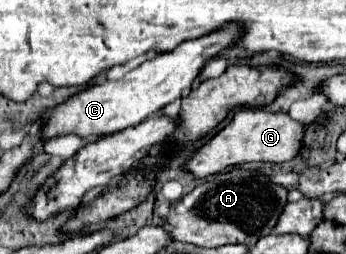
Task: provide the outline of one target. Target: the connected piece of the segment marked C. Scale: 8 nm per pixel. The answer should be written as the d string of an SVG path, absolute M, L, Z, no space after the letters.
M232 23L216 33L204 35L200 39L184 41L174 51L158 55L150 61L144 61L140 67L132 69L118 81L104 81L102 85L92 85L64 103L50 109L46 115L42 115L40 121L40 137L42 139L54 139L60 135L76 135L76 137L90 137L98 135L104 137L108 133L116 133L126 127L134 127L142 121L146 121L150 115L158 113L164 105L180 99L190 91L192 81L198 77L200 69L206 61L216 57L220 51L228 49L240 35L240 27L234 27Z

